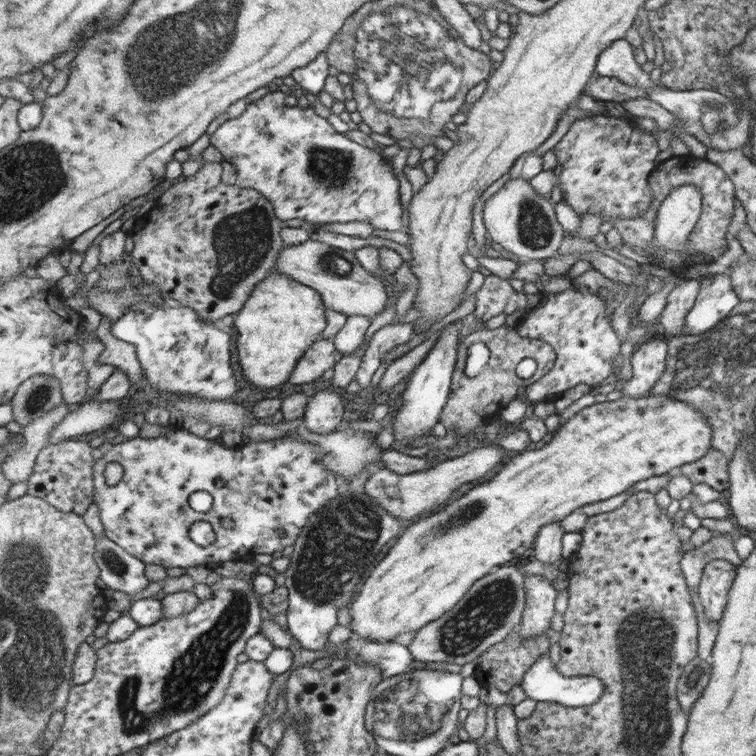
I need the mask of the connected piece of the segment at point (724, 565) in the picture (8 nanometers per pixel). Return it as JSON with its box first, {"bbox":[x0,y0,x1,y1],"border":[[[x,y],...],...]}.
{"bbox":[698,559,737,622],"border":[[[726,559],[711,560],[703,568],[698,590],[708,621],[719,622],[722,618],[736,570],[737,566]]]}

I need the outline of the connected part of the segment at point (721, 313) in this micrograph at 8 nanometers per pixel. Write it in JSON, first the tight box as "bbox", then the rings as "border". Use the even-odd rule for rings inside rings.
{"bbox":[682,272,739,335],"border":[[[726,272],[715,275],[710,285],[699,290],[695,306],[686,315],[682,332],[699,335],[714,330],[739,303],[731,277]]]}

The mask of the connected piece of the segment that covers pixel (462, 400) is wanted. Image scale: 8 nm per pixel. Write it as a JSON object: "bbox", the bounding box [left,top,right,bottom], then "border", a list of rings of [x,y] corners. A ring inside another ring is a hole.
{"bbox":[441,324,556,436],"border":[[[504,324],[499,327],[480,327],[476,332],[472,332],[466,336],[462,343],[458,346],[458,356],[451,380],[450,394],[445,405],[441,420],[447,430],[454,430],[460,436],[466,436],[468,432],[472,432],[474,428],[482,426],[488,422],[488,418],[492,418],[494,414],[498,414],[500,406],[506,406],[510,400],[514,400],[518,396],[518,388],[520,386],[527,387],[534,384],[534,380],[540,380],[544,374],[554,366],[556,355],[552,346],[540,339],[533,339],[520,335],[516,328],[512,328],[510,324]],[[482,342],[490,351],[490,358],[482,370],[482,372],[474,378],[468,378],[465,374],[466,357],[468,349],[472,344]],[[524,358],[534,358],[537,363],[535,377],[530,379],[522,379],[516,375],[516,366]],[[504,400],[504,404],[502,404]]]}

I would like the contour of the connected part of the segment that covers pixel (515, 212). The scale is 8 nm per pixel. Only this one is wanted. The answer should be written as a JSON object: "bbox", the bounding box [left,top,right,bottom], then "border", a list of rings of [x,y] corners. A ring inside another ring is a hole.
{"bbox":[483,177,564,262],"border":[[[524,177],[506,181],[502,188],[486,200],[483,222],[487,237],[525,262],[552,257],[552,254],[560,248],[560,242],[564,238],[564,228],[556,218],[552,202],[546,200],[544,195],[540,195],[532,187],[531,181]]]}

